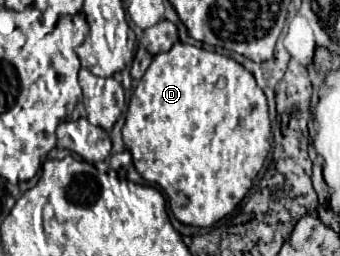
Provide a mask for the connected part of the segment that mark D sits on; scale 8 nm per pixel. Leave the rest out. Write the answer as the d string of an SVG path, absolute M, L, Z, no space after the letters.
M177 43L173 45L171 51L155 55L149 69L145 71L145 77L141 77L141 81L137 83L133 95L131 95L131 103L129 103L129 111L125 117L125 125L123 125L123 141L125 147L131 151L133 155L133 163L135 169L141 173L143 179L147 179L149 183L157 183L167 199L169 199L169 207L173 211L173 215L185 223L199 228L210 228L217 224L220 220L229 215L237 203L247 195L247 191L253 185L253 179L257 177L259 169L263 167L263 161L271 149L271 122L268 112L268 103L265 99L265 93L257 87L255 77L243 67L239 65L235 59L219 54L214 50L204 48L202 46L185 45L185 43Z

